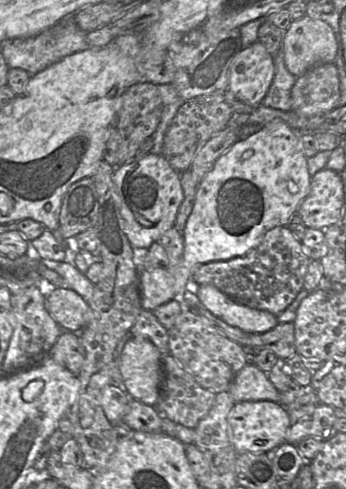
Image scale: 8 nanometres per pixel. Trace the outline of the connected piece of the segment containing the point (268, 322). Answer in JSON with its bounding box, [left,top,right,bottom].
[197,285,279,333]

